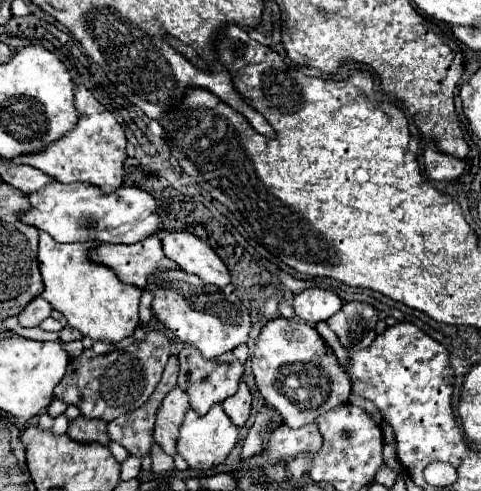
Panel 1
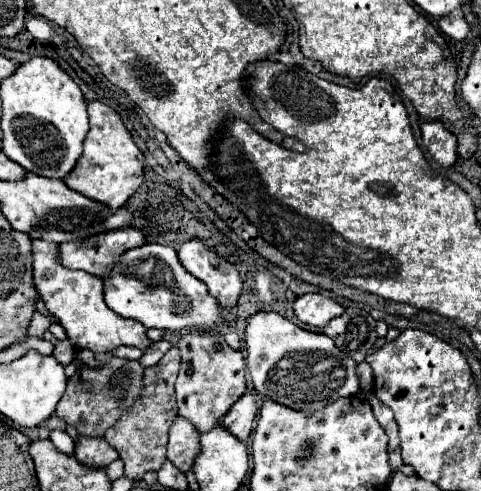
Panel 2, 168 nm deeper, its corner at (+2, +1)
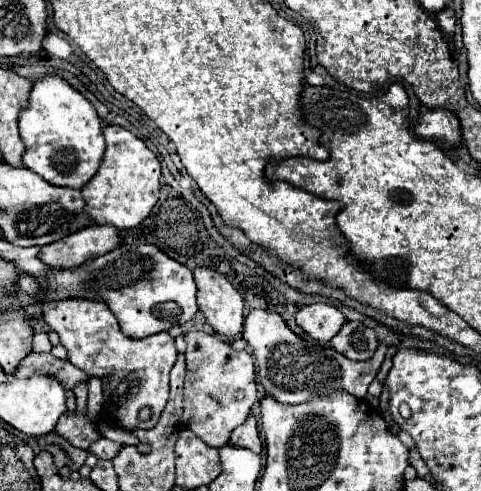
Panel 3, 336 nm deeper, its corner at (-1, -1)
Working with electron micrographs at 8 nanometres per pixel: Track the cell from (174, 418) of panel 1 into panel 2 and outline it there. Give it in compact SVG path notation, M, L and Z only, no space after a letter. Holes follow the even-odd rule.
M174 416L172 428L168 432L168 460L176 464L182 472L192 468L192 460L200 450L198 444L198 430L192 426L192 422L182 420L182 416Z

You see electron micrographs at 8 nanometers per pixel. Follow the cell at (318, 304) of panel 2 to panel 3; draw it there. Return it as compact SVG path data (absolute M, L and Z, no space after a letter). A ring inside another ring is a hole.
M329 304L301 306L297 312L297 326L319 342L329 342L345 324L345 316Z

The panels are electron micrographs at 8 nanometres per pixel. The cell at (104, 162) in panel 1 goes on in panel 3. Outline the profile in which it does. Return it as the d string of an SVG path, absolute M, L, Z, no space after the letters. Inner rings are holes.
M105 126L103 134L107 140L107 150L101 168L81 190L85 210L95 224L109 224L117 230L129 230L139 226L159 200L161 164L157 156L145 146L145 142L135 138L129 130L121 126Z

